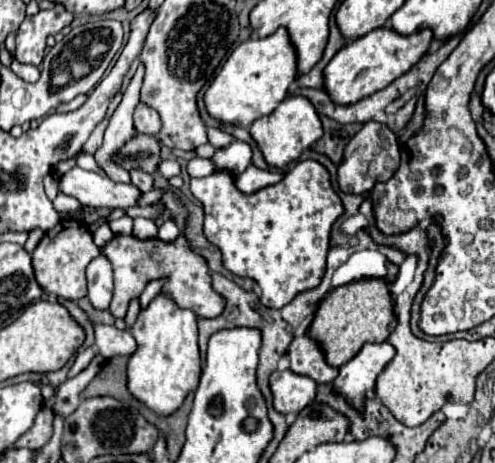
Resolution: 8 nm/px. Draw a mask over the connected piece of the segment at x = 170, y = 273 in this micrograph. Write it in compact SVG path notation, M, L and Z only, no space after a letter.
M116 234L102 248L102 254L110 260L114 270L114 296L110 302L110 312L114 318L124 318L130 300L138 298L150 280L160 280L160 278L166 280L160 294L174 300L180 308L192 310L198 318L216 318L222 314L226 306L226 300L212 288L212 280L210 280L212 274L206 258L202 258L190 248L186 236L178 236L172 242L162 242L160 238L140 240L132 234L130 236Z

